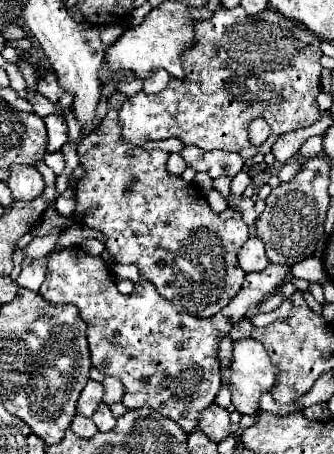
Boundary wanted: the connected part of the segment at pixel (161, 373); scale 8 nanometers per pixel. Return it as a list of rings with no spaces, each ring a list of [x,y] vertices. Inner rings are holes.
[[[55,248],[47,256],[45,280],[39,294],[49,304],[75,304],[87,324],[91,362],[105,376],[119,378],[125,394],[121,402],[133,410],[149,406],[161,416],[177,422],[187,434],[197,428],[199,416],[209,408],[221,388],[217,350],[223,336],[241,318],[251,318],[259,302],[273,294],[287,278],[289,268],[269,264],[261,272],[245,276],[239,294],[213,318],[195,318],[171,304],[149,280],[139,280],[129,296],[119,294],[115,278],[101,256],[89,256],[83,248]]]

